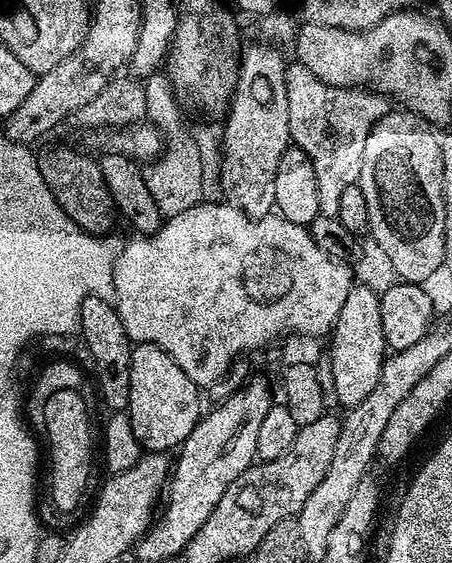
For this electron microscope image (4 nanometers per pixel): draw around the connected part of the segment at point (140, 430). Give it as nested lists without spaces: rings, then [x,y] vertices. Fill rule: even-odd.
[[[137,343],[130,351],[130,404],[132,432],[146,452],[174,452],[196,428],[204,413],[200,387],[184,373],[184,368],[156,344]]]

